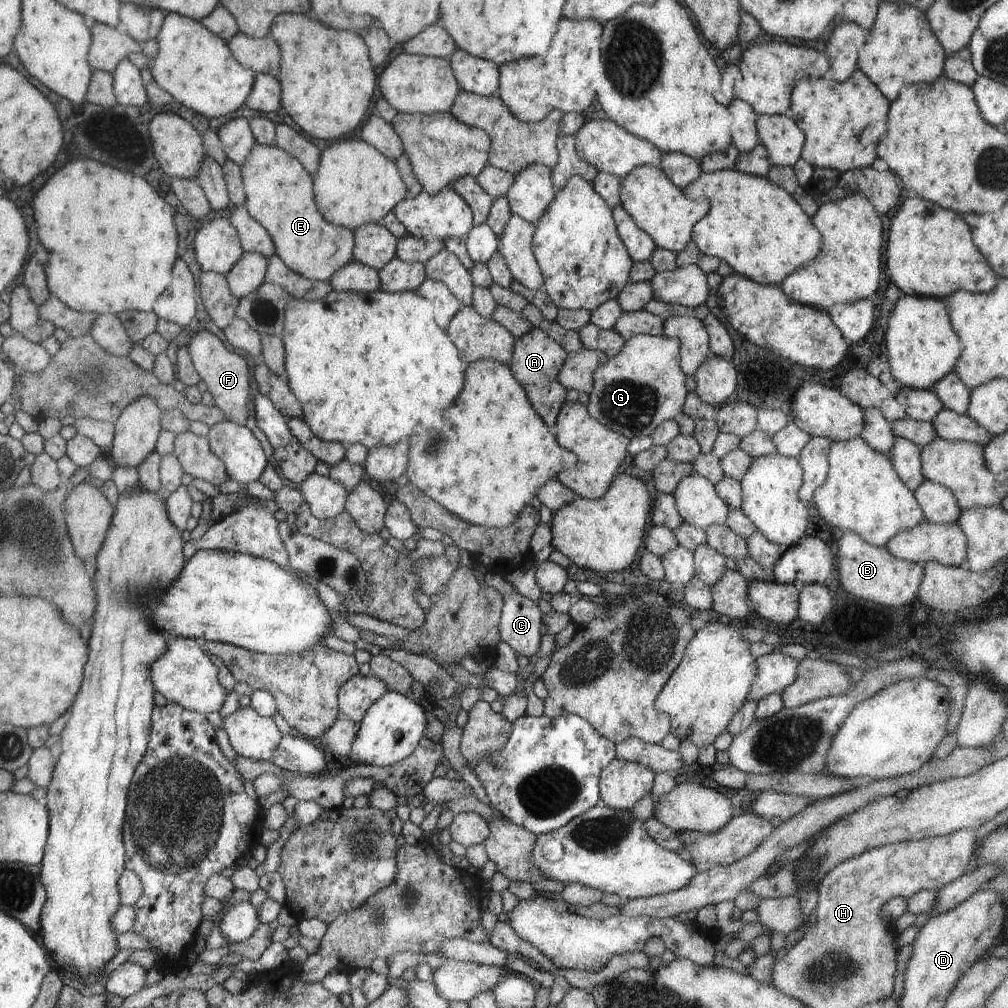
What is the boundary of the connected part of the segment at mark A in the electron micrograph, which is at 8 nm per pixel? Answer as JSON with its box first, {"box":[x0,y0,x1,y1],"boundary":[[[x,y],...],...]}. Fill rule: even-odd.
{"box":[508,327,570,428],"boundary":[[[535,327],[515,339],[514,356],[508,364],[514,378],[524,387],[532,408],[551,428],[554,428],[559,410],[566,402],[567,387],[559,382],[558,374],[568,356],[570,354],[555,339]]]}

